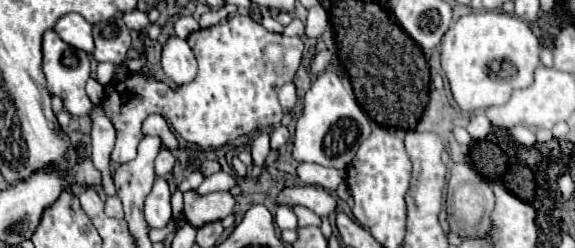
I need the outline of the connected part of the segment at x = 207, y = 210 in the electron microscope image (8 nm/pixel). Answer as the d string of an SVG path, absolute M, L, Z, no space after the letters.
M185 192L185 214L187 222L193 226L203 226L207 222L223 220L235 208L235 198L229 192L211 192L197 196L195 192Z

